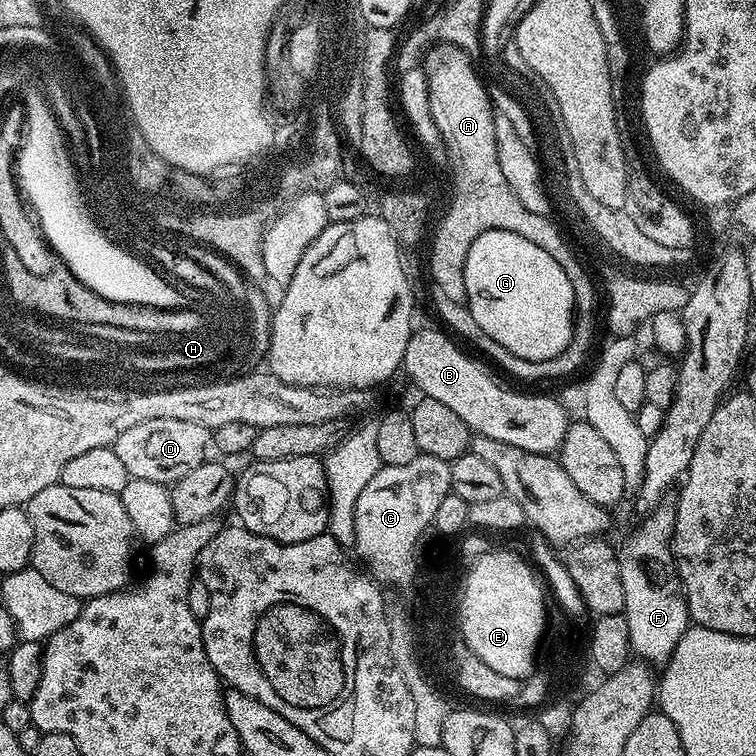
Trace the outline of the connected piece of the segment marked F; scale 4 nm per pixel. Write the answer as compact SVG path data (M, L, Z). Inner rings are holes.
M662 502L657 508L647 513L641 528L636 528L624 540L624 545L619 545L618 553L621 566L621 578L625 604L622 611L626 626L630 630L630 646L632 652L649 666L663 666L674 654L676 643L682 634L690 627L688 603L684 597L684 588L676 573L676 560L672 556L670 543L674 534L674 518L676 505L672 502Z

